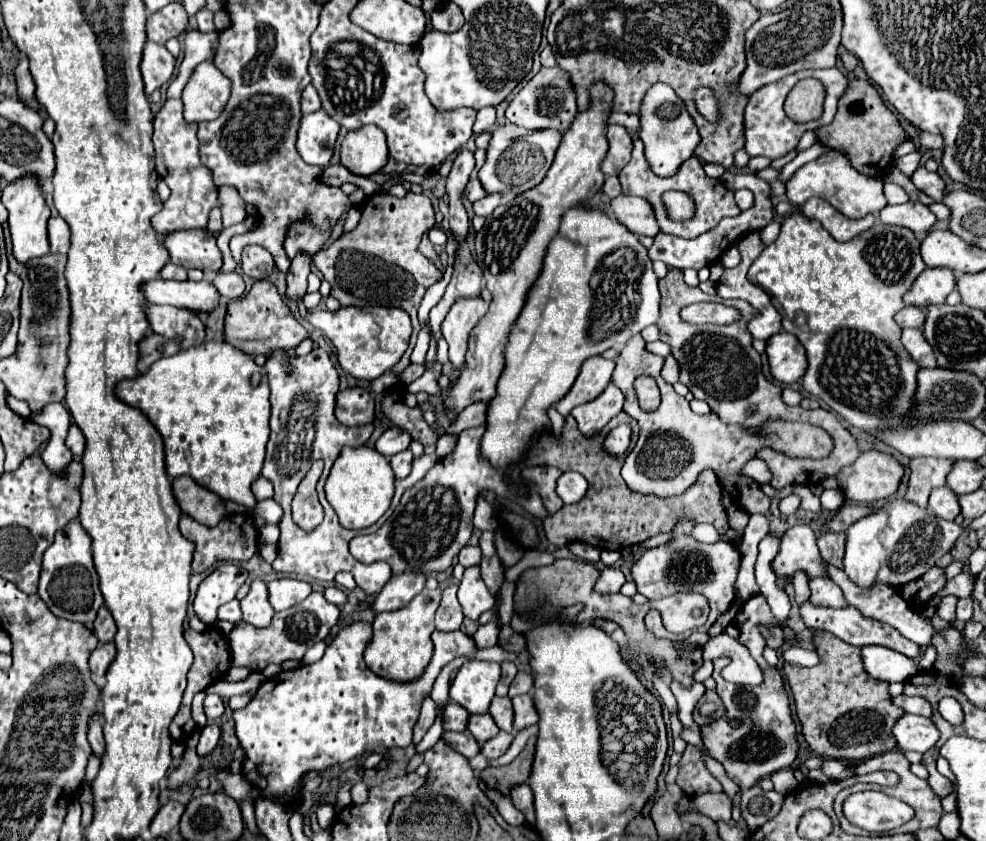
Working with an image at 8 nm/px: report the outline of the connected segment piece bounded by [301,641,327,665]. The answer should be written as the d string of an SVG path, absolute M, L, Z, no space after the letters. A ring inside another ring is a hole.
M321 641L321 643L315 643L307 653L305 653L305 657L301 659L301 663L303 665L307 665L307 663L315 663L315 661L319 661L321 657L323 657L323 653L325 653L325 641Z

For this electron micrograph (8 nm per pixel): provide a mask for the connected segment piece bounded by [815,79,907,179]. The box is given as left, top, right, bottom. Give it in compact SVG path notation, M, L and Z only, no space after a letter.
M851 79L851 81L849 81L849 87L845 89L845 95L841 95L841 99L839 99L839 109L837 109L837 115L835 115L833 123L827 125L827 127L817 129L815 135L817 135L817 141L819 141L821 145L825 145L825 147L829 147L829 149L835 149L835 151L841 149L841 151L851 159L851 165L853 165L859 173L863 173L863 175L867 175L867 177L881 177L881 179L887 175L889 163L893 161L893 151L895 151L895 147L901 145L901 143L907 139L905 129L899 125L897 117L895 117L891 111L889 111L889 131L887 131L887 107L885 107L881 95L877 93L877 89L875 89L867 79Z

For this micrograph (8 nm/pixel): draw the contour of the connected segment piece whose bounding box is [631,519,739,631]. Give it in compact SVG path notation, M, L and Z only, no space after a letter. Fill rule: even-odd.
M683 519L683 523L677 523L677 527L673 529L675 533L673 541L661 547L647 549L643 557L637 563L633 563L631 573L633 573L633 581L639 593L643 593L649 599L661 599L677 591L703 593L711 605L711 613L709 613L707 623L699 627L699 631L709 631L709 627L717 621L717 617L723 615L735 601L733 585L737 579L737 571L739 571L739 551L729 541L719 541L713 545L695 541L689 535L693 527L695 523L689 519Z

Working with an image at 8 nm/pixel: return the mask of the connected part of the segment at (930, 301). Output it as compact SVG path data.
M925 269L913 287L905 293L905 305L915 305L915 307L929 307L929 305L939 305L945 303L947 295L955 289L955 277L953 271L949 269Z

